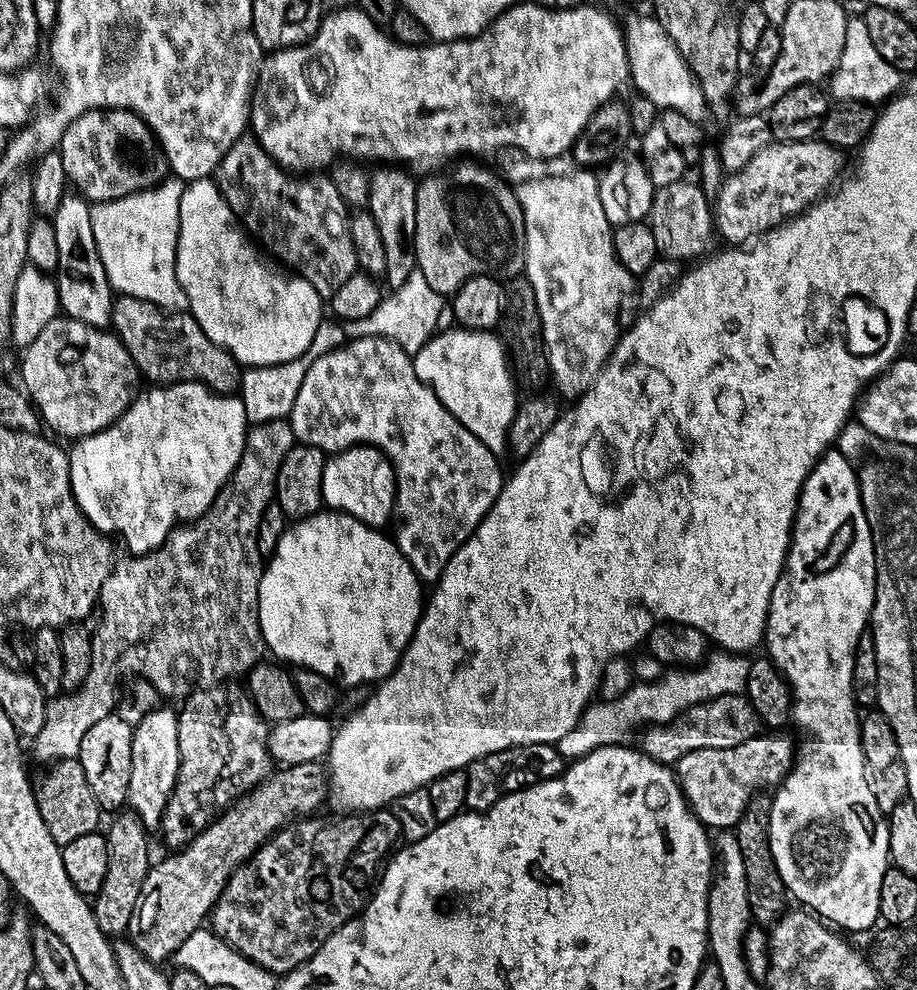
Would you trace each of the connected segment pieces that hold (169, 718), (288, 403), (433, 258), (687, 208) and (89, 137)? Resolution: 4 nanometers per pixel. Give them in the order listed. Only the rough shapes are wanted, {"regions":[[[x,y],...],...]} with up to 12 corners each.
{"regions":[[[177,713],[132,729],[127,807],[159,829],[180,769]],[[321,319],[302,357],[247,367],[240,397],[251,423],[291,415],[306,368],[348,334]],[[460,164],[417,183],[416,266],[441,294],[524,271],[524,211]],[[687,179],[656,188],[657,253],[692,262],[714,236],[709,197]],[[83,112],[58,151],[89,202],[153,188],[168,160],[141,116]]]}

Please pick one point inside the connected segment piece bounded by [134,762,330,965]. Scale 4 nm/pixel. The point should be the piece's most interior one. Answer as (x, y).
(179, 891)

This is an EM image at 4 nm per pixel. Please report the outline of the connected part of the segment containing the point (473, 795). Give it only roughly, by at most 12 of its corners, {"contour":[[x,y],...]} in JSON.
{"contour":[[550,744],[469,764],[465,805],[486,812],[566,767]]}

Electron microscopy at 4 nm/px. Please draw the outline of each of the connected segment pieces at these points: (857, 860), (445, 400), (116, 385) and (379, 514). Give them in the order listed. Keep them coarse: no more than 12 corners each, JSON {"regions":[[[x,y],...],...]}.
{"regions":[[[839,450],[800,488],[763,643],[812,744],[771,793],[787,895],[880,920],[852,690],[876,541]],[[437,331],[412,356],[447,412],[505,451],[518,384],[499,335]],[[63,314],[23,349],[23,391],[72,442],[142,388],[117,336]],[[371,446],[329,455],[322,498],[369,526],[393,519],[396,473]]]}

